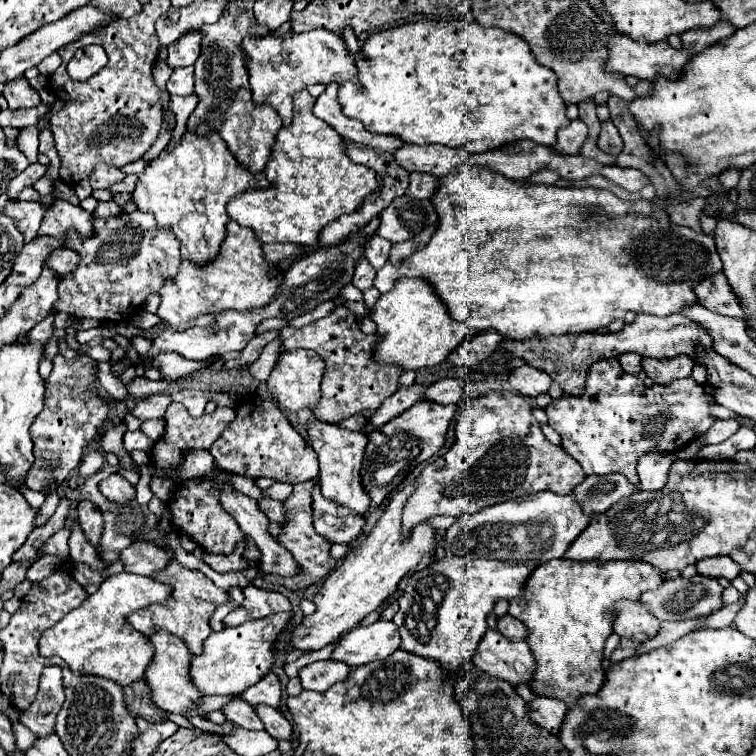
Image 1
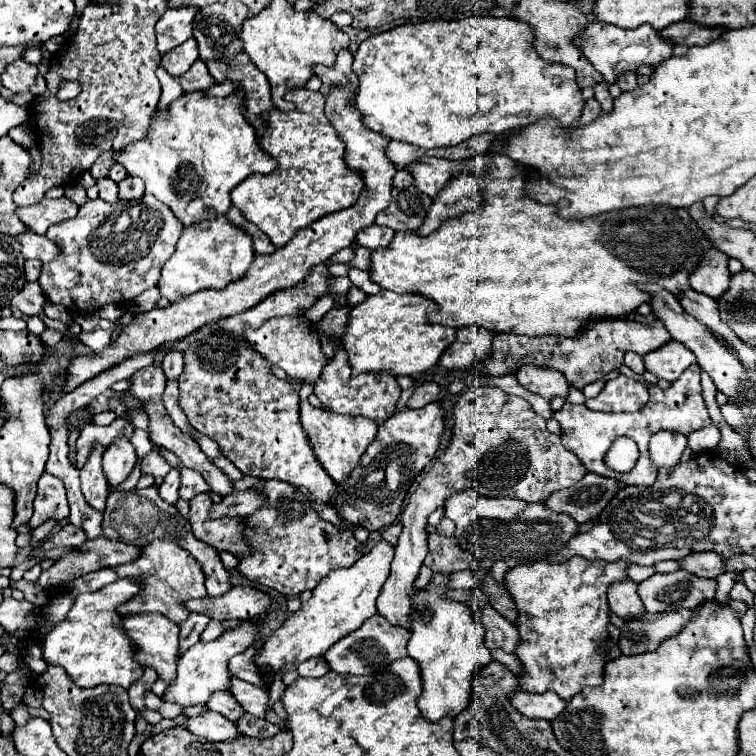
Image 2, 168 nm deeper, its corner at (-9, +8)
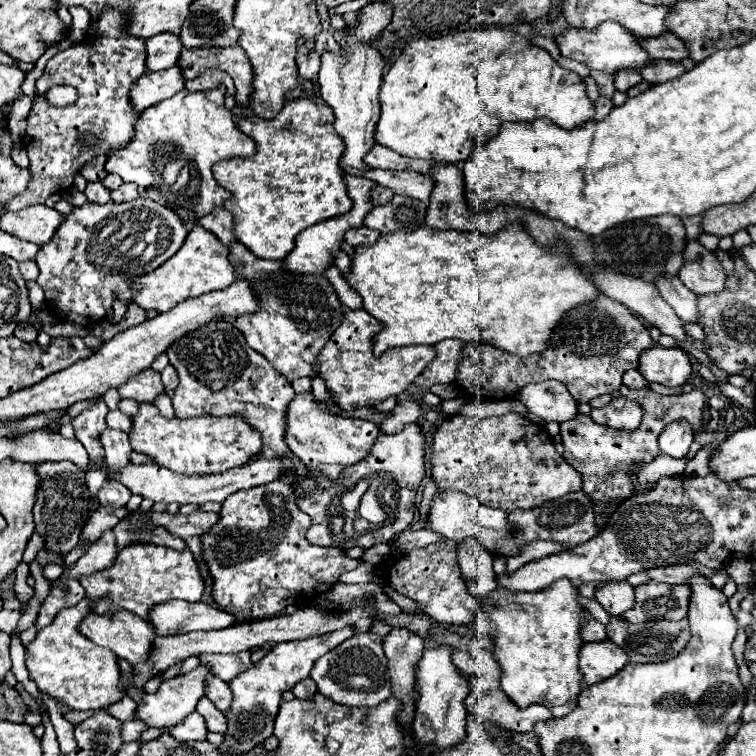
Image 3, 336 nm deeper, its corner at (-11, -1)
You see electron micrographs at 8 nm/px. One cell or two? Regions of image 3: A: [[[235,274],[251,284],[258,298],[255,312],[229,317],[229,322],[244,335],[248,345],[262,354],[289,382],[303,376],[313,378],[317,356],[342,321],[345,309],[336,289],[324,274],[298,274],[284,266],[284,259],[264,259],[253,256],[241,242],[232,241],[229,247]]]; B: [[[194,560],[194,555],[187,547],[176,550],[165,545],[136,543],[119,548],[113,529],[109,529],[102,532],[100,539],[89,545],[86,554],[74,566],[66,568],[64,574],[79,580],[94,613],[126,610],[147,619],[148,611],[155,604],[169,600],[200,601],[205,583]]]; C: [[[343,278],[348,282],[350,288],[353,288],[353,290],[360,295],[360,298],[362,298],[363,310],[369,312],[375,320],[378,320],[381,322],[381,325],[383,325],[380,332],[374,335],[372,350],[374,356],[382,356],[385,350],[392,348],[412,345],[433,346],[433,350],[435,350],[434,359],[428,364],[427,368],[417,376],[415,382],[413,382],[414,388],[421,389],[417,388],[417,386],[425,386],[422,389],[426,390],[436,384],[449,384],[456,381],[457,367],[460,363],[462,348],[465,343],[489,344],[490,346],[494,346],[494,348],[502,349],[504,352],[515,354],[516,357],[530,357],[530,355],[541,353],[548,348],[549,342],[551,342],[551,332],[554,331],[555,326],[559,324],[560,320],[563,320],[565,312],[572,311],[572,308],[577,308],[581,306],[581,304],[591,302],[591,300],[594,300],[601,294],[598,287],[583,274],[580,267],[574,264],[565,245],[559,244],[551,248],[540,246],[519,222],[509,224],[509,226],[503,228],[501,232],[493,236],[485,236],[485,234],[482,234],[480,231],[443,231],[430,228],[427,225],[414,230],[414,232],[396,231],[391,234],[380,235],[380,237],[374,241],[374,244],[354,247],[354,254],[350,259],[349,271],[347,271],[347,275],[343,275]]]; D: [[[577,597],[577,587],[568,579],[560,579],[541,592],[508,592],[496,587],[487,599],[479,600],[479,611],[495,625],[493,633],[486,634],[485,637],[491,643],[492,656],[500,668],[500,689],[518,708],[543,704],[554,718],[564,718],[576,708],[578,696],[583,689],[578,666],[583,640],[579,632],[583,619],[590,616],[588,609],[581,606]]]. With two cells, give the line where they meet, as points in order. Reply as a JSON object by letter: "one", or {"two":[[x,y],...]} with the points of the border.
{"A":"one","B":{"two":[[119,548],[115,558],[107,567],[81,575],[77,579]]},"C":{"two":[[465,342],[461,339],[447,338],[441,339],[433,347]]},"D":"one"}

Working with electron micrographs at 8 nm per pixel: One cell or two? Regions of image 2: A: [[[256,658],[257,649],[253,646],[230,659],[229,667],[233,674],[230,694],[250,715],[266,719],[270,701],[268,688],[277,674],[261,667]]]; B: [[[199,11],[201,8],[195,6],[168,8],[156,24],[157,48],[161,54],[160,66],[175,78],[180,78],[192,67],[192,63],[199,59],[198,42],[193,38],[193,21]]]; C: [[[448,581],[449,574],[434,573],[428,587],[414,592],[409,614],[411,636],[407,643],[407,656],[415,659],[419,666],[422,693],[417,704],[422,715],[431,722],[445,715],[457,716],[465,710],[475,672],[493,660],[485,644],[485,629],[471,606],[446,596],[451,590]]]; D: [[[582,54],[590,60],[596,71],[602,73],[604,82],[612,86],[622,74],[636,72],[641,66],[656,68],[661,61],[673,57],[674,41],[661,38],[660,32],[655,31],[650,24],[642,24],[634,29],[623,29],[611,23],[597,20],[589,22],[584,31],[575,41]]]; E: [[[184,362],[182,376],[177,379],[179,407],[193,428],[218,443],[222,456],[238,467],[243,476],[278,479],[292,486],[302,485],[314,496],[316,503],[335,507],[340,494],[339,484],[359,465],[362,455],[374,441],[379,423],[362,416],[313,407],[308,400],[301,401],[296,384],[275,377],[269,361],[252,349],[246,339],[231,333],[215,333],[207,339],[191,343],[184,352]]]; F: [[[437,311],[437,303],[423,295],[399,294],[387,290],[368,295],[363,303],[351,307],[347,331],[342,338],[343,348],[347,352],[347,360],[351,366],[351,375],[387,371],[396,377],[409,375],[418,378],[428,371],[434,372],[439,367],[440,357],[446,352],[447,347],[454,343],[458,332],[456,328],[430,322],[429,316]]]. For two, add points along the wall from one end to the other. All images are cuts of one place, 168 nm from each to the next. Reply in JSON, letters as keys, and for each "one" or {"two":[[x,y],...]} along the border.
{"A":{"two":[[233,677],[237,676],[267,689]]},"B":{"two":[[192,38],[188,38],[173,49],[161,54]]},"C":"one","D":"one","E":{"two":[[301,401],[298,414],[302,429],[319,464],[338,484]]},"F":"one"}

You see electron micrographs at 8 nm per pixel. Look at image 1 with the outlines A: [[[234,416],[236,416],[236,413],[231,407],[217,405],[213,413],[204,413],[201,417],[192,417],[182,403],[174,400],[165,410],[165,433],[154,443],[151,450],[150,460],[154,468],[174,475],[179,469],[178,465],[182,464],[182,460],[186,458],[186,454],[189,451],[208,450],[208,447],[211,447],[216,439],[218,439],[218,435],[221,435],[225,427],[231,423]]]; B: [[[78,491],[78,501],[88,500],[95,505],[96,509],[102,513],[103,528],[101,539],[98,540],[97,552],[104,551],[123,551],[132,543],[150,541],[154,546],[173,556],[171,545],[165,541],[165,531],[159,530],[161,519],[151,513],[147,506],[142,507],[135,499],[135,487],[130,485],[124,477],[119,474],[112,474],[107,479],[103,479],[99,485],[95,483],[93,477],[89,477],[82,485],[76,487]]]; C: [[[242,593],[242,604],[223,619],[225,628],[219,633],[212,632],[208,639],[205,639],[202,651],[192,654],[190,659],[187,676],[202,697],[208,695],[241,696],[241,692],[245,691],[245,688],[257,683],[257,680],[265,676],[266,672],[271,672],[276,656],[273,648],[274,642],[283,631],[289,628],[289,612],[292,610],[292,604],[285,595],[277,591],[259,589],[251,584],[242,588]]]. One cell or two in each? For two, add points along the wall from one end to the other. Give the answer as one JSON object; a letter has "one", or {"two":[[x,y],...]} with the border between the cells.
{"A":"one","B":{"two":[[98,485],[98,490],[115,502],[134,498]]},"C":{"two":[[288,612],[282,611],[269,614],[262,618],[242,622],[236,626],[225,627]]}}

